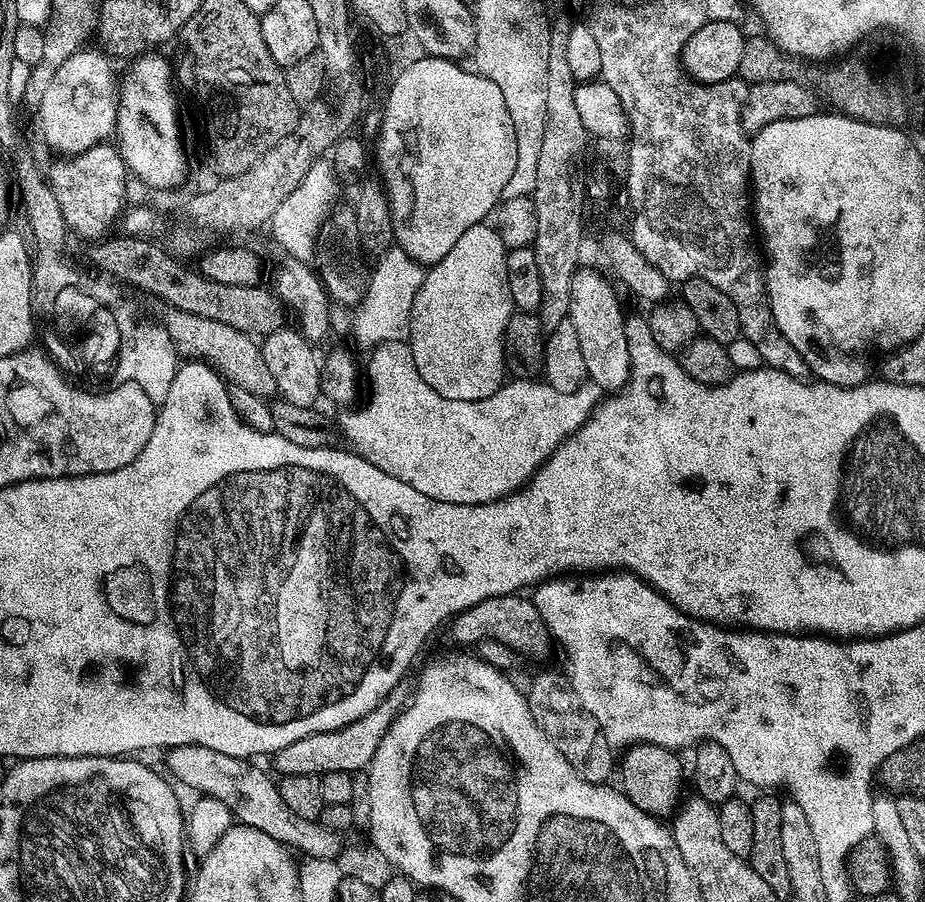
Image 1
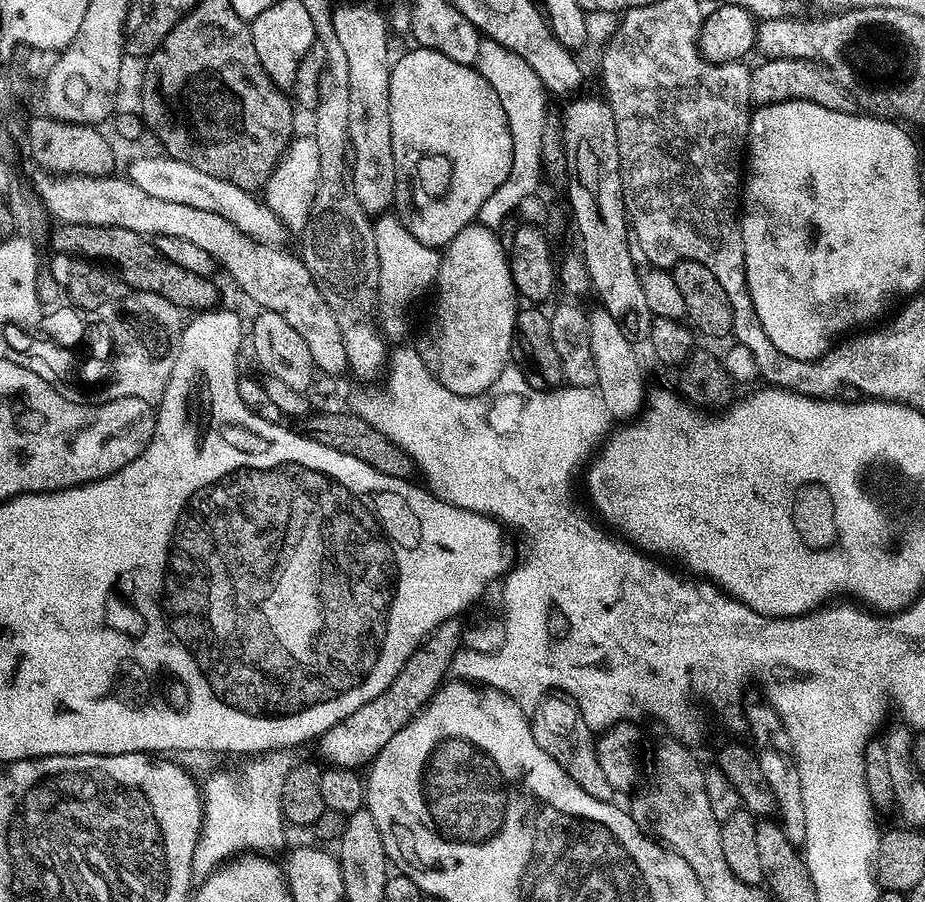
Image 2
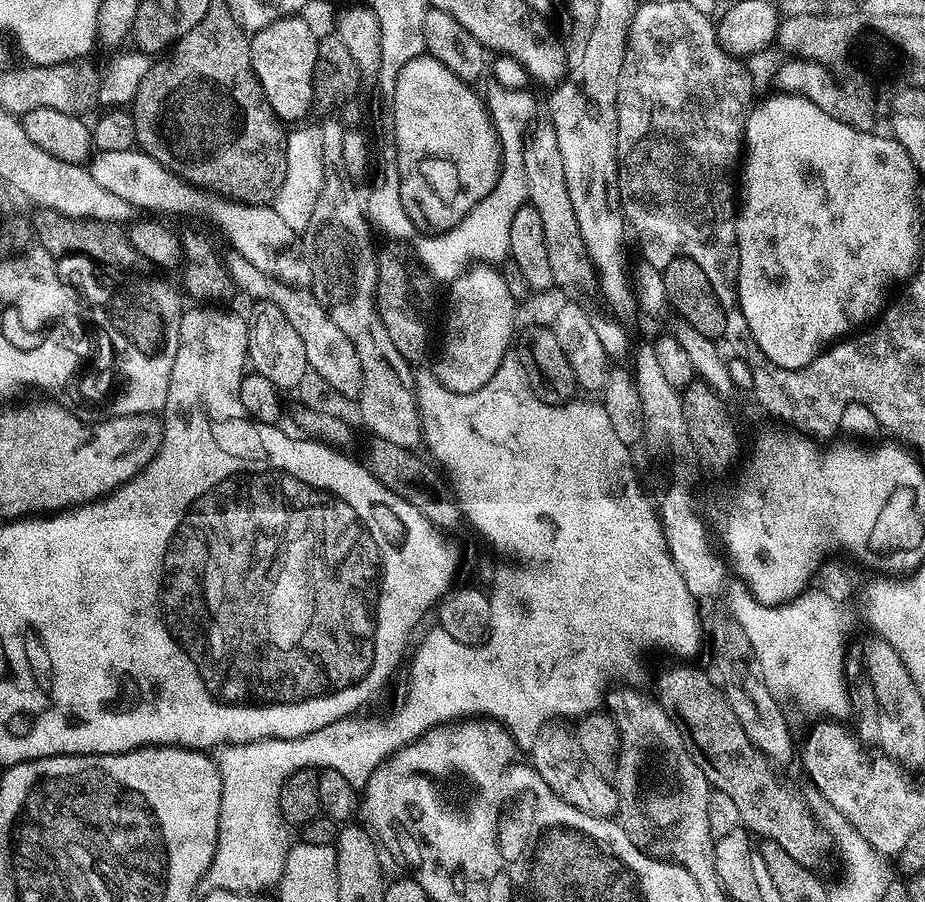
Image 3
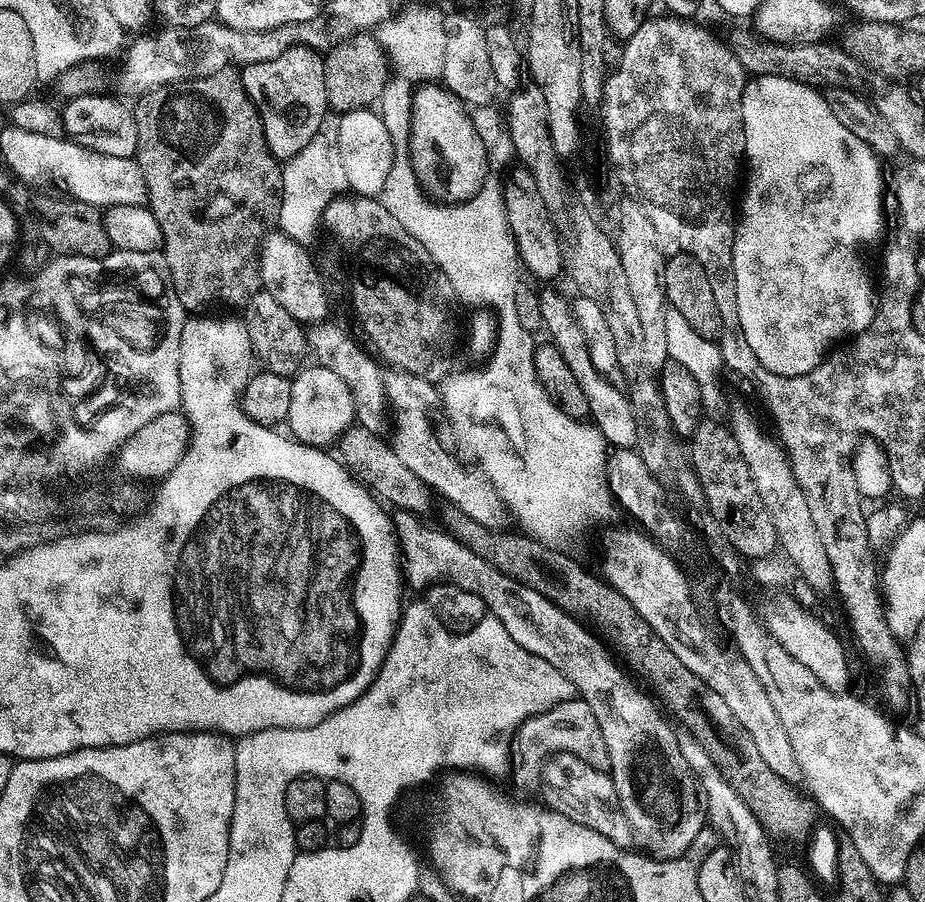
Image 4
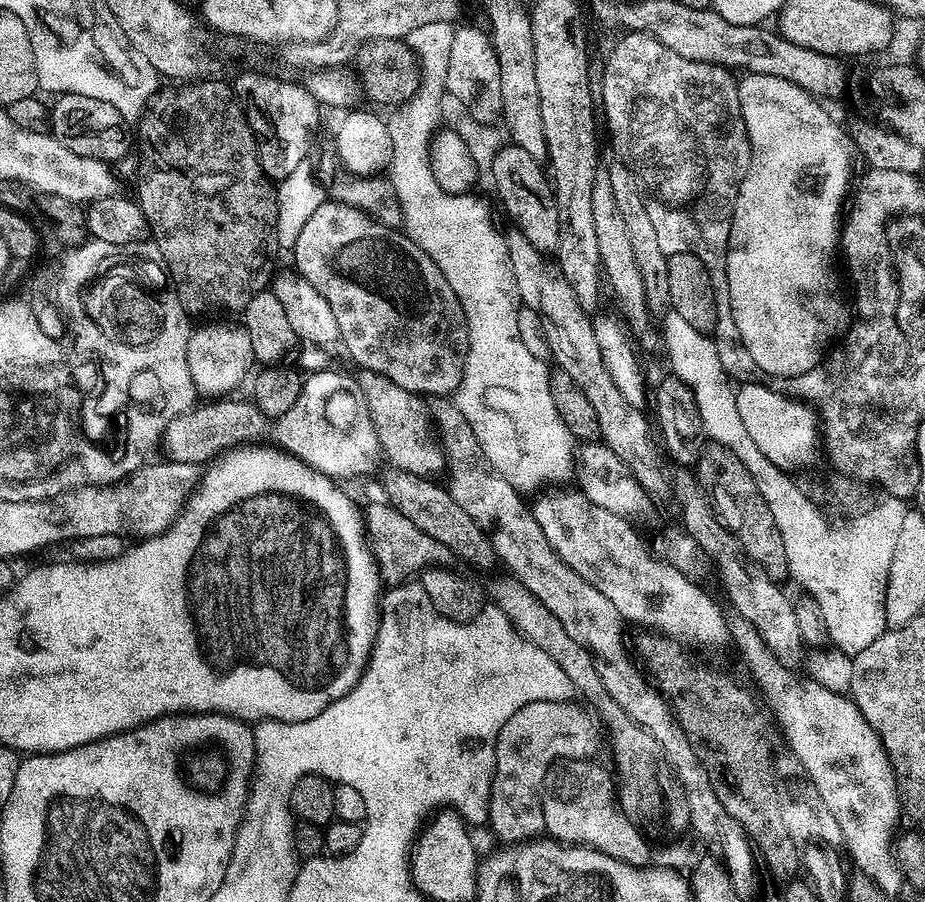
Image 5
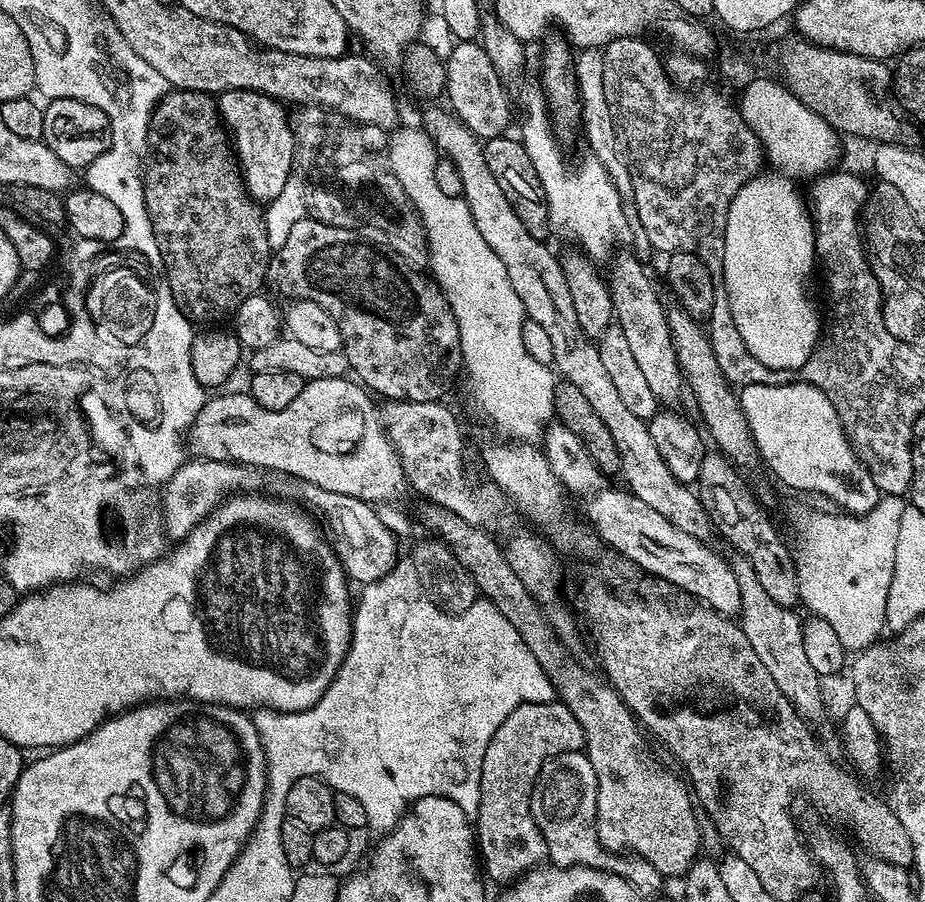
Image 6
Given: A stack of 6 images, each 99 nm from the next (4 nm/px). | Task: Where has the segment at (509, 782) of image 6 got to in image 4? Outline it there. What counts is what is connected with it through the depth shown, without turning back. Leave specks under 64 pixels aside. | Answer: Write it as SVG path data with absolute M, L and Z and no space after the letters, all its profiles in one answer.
M579 698L563 700L558 706L546 710L537 716L531 716L525 724L520 725L514 733L514 772L520 784L539 785L542 780L542 765L547 757L557 752L569 752L594 770L608 772L612 766L613 753L606 750L606 738L602 738L602 726L598 718Z

